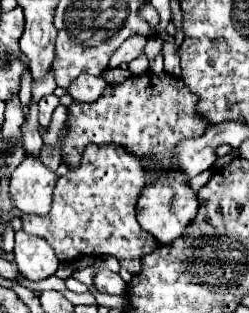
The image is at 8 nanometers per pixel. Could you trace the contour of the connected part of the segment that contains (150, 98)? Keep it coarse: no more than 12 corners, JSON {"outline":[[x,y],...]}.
{"outline":[[146,71],[74,101],[62,159],[114,143],[170,171],[208,123],[180,77]]}

